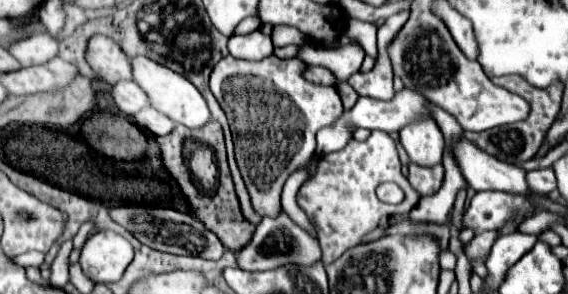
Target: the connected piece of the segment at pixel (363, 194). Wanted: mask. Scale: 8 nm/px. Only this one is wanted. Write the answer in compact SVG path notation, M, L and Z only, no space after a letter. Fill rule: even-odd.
M373 131L363 143L353 141L339 153L323 155L317 161L315 175L305 181L297 193L299 207L307 213L311 225L317 231L325 265L333 263L347 249L361 245L363 237L377 229L383 215L399 215L399 211L411 211L419 199L419 191L415 191L403 177L397 147L385 131ZM385 181L399 183L399 187L405 191L403 203L387 205L379 201L375 189Z

